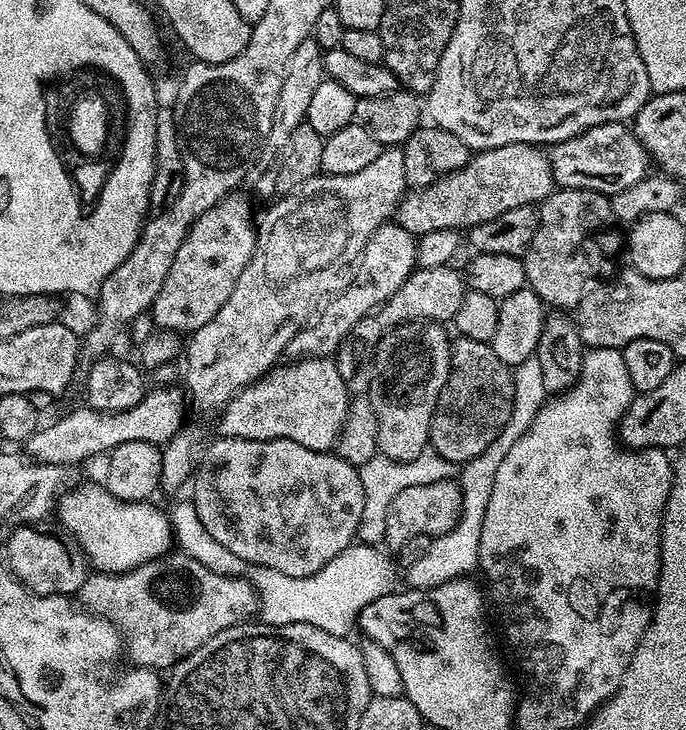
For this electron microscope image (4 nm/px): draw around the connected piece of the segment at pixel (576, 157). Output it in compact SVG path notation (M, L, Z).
M627 123L594 126L574 138L551 145L552 176L561 188L601 192L611 198L649 175L650 157Z

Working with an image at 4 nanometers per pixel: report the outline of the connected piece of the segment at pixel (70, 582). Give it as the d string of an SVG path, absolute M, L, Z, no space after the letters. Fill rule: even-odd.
M24 522L21 528L13 527L8 536L6 567L16 579L40 596L67 596L79 593L90 574L90 565L84 549L69 532L51 532L48 526L33 526Z

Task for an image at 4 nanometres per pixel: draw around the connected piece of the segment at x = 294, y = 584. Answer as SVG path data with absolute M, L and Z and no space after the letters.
M353 542L342 554L338 554L338 558L334 558L334 562L326 562L326 566L318 570L318 574L310 574L306 578L296 578L269 568L253 567L250 583L256 589L259 619L266 624L309 624L318 626L335 636L347 637L348 631L357 627L360 612L367 604L397 591L396 568L398 569L398 564L393 557L392 561L383 552L384 550L383 547L375 544Z

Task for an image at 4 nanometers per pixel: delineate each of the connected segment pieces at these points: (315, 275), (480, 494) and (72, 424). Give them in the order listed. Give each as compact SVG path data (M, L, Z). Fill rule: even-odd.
M388 146L378 154L378 158L374 158L374 162L370 162L370 166L365 166L363 170L357 170L354 174L330 174L329 176L321 174L315 176L306 182L302 182L302 186L298 186L298 190L283 193L279 198L273 199L269 203L273 204L265 210L264 217L259 217L258 220L254 254L250 258L246 270L242 270L242 275L238 277L238 282L234 282L234 290L230 290L230 298L226 298L226 302L222 302L222 308L218 310L218 314L214 314L214 318L210 318L210 322L206 322L206 326L202 326L197 332L191 333L187 337L186 356L188 352L188 372L186 368L186 380L188 376L188 388L186 387L186 392L190 397L191 407L193 404L200 412L219 413L243 388L250 386L255 380L260 379L261 376L265 376L271 368L277 367L278 361L281 359L279 356L285 355L288 343L300 331L308 327L313 317L321 311L325 301L343 292L352 283L354 269L359 265L360 256L364 253L366 242L370 242L373 234L382 225L389 223L393 219L396 207L400 205L400 201L404 199L409 188L410 185L406 178L406 162L404 161L403 147Z
M533 358L515 365L514 379L516 390L512 403L512 420L500 431L494 440L479 458L478 466L468 466L458 476L458 483L462 490L462 510L458 522L442 535L433 539L430 550L418 562L406 568L408 573L408 588L433 588L442 586L451 580L458 580L475 573L480 566L480 539L482 538L483 519L486 518L486 508L490 502L490 494L494 490L494 476L506 452L522 438L525 430L532 425L533 418L540 413L540 408L549 399L546 382L542 378L540 361ZM480 467L480 468L476 468Z
M156 386L145 391L142 402L138 402L138 406L130 406L130 410L122 410L121 412L103 412L97 408L81 406L74 412L68 413L66 416L60 417L53 424L45 423L37 428L36 433L26 442L27 455L38 461L40 464L58 464L61 466L69 466L68 464L78 464L82 460L88 460L91 456L103 457L112 449L122 446L122 442L150 442L157 446L163 446L169 440L175 438L180 433L181 428L185 427L184 420L184 404L186 408L186 396L183 391L179 392L176 386Z

